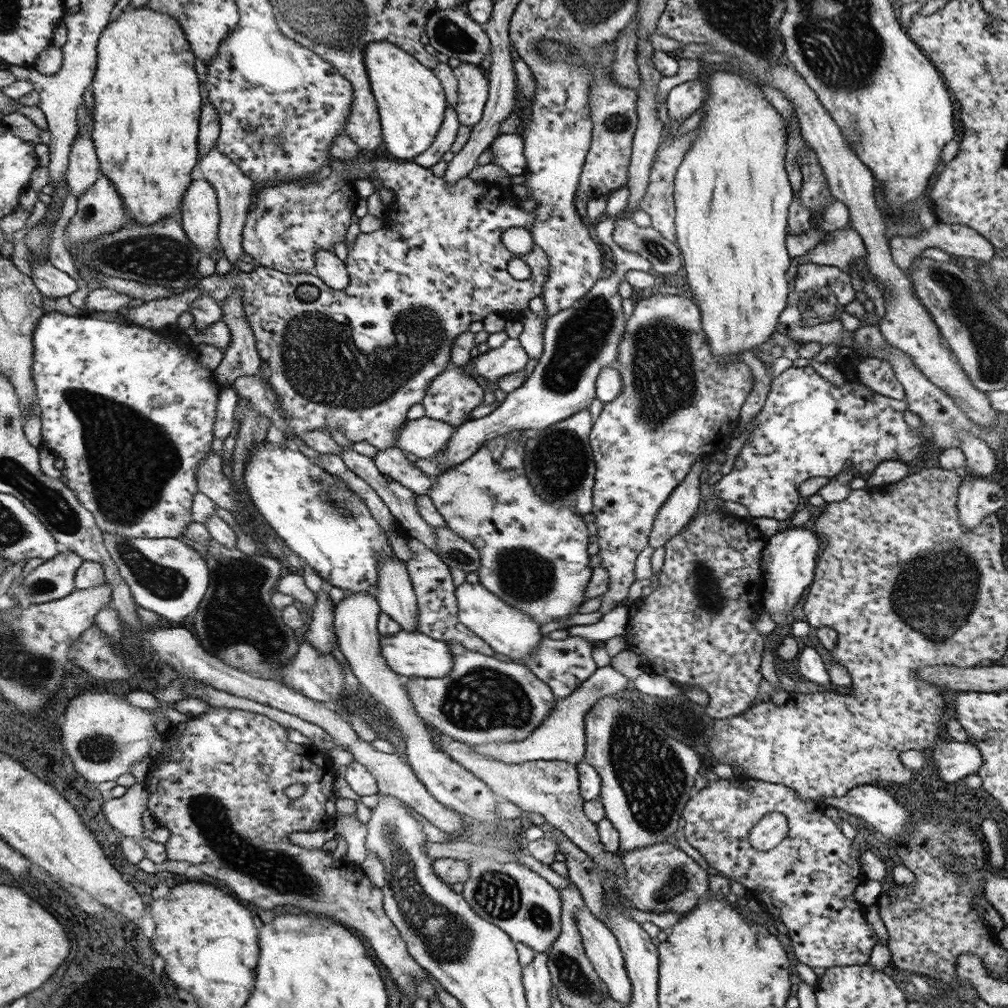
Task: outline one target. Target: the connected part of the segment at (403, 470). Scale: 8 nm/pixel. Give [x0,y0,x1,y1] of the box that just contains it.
[373,447,435,496]

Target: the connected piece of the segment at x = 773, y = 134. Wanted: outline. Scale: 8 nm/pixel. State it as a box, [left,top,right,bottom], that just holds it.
[675,70,794,366]

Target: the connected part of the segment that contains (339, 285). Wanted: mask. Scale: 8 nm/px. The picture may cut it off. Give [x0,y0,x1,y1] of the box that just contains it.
[313,250,349,290]

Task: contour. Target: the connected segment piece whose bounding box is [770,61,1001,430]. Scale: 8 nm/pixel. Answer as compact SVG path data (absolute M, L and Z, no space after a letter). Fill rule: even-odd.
M788 62L776 63L771 66L771 82L786 91L794 103L801 136L807 146L815 150L819 163L822 165L825 177L828 178L829 189L833 197L843 202L849 209L850 229L856 230L862 237L867 250L868 264L871 273L886 287L890 294L886 296L884 317L879 322L883 338L892 346L899 347L906 355L915 360L916 367L923 371L932 384L940 387L955 403L967 414L967 417L981 426L984 430L991 430L997 424L1001 412L991 407L987 394L977 389L968 378L968 375L954 360L948 348L942 346L938 325L928 309L914 294L912 282L907 272L894 264L892 260L891 241L886 238L886 223L884 214L876 205L874 197L875 176L872 171L857 157L856 152L850 149L844 140L841 128L835 123L833 116L823 107L811 86L799 75L799 72Z

